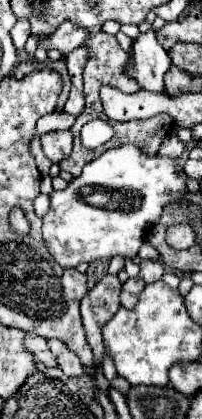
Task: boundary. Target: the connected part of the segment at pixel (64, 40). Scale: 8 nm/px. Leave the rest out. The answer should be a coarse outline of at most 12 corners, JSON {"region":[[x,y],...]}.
{"region":[[72,22],[58,26],[40,40],[46,52],[56,48],[66,56],[86,40],[86,32]]}

